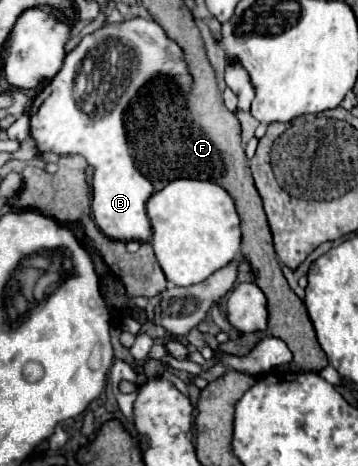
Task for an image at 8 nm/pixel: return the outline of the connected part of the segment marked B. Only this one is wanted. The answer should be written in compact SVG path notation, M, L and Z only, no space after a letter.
M131 18L119 24L105 24L99 30L83 36L83 40L65 56L65 64L33 100L31 106L31 136L37 142L41 155L45 161L56 163L61 156L79 154L83 156L93 168L93 216L97 226L115 240L143 240L151 236L151 224L145 212L145 202L153 194L153 186L147 178L143 178L137 168L127 144L125 126L123 126L123 112L135 94L155 78L165 76L169 78L181 92L189 92L193 86L193 76L185 62L183 48L167 36L167 32L155 22L145 18Z

